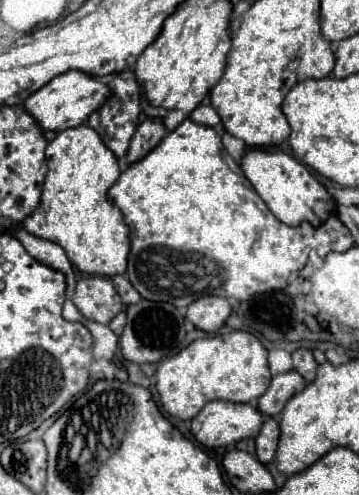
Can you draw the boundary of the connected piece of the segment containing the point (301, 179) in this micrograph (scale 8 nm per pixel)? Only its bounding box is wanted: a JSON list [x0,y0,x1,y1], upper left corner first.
[241,150,337,226]

